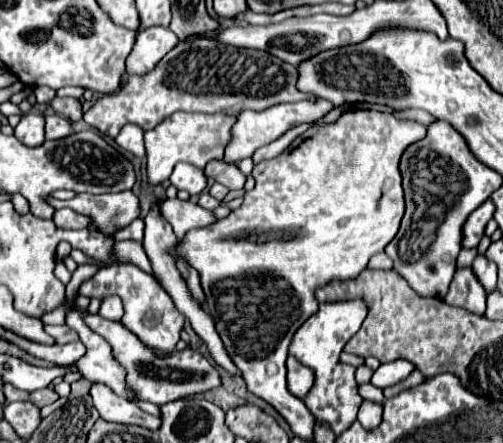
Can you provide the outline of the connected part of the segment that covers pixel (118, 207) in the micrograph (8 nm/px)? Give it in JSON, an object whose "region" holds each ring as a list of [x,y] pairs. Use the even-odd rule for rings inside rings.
{"region":[[[132,190],[100,196],[76,194],[72,200],[58,200],[50,196],[47,202],[55,209],[68,207],[88,216],[92,220],[90,224],[108,238],[140,216],[140,202]]]}

